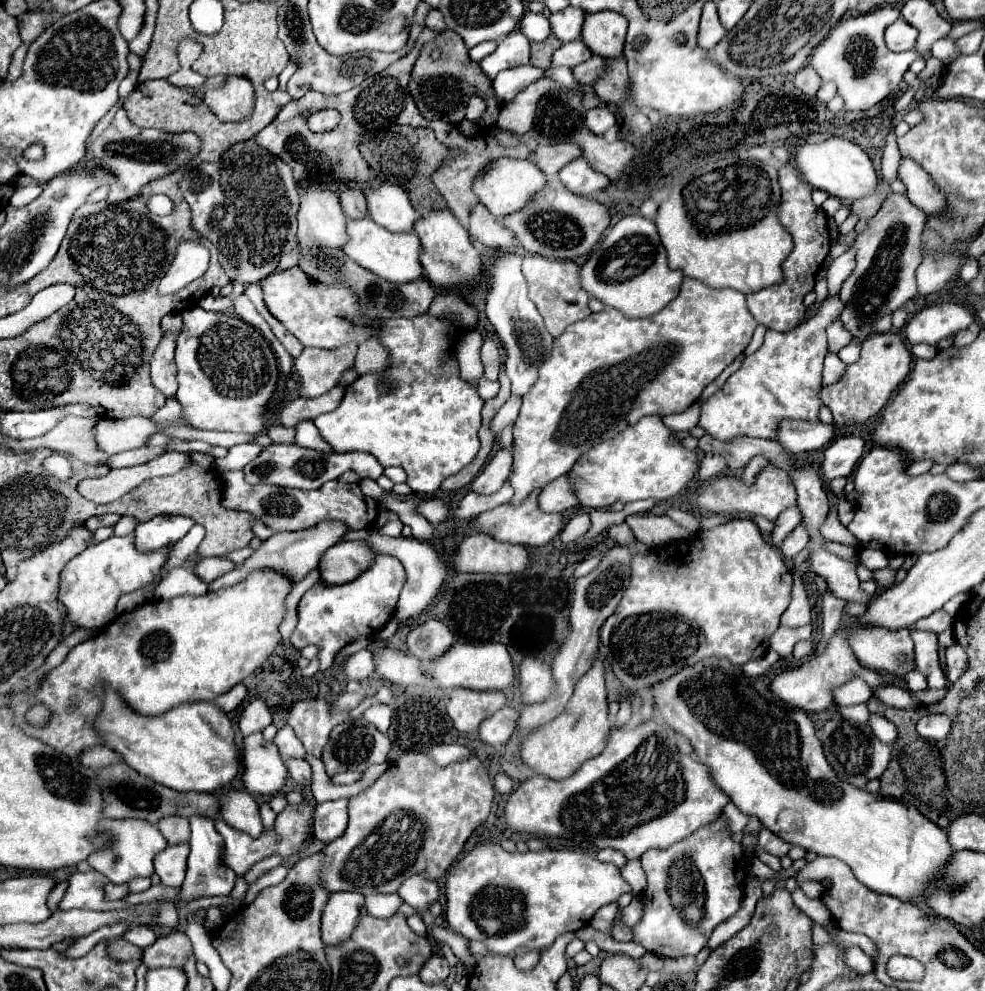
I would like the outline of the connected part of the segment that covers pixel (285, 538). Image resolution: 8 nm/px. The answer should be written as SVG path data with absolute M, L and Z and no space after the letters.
M320 522L318 526L312 526L312 528L306 528L306 530L300 530L300 532L276 532L274 536L270 536L268 540L262 542L262 546L258 550L254 550L254 554L242 564L242 566L236 566L230 574L224 574L220 578L216 578L214 582L208 584L210 590L220 590L224 586L234 586L236 582L244 580L252 570L258 570L258 568L272 568L272 570L280 570L284 574L288 574L294 582L302 580L310 570L314 570L320 562L320 556L334 544L342 542L344 534L346 534L346 524L344 522Z

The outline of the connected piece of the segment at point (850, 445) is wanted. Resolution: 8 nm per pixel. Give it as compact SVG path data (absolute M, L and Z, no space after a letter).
M844 436L836 438L824 452L824 462L822 462L822 482L824 490L828 494L828 504L836 504L836 496L830 492L830 482L834 478L848 478L860 456L864 454L864 440L858 436Z

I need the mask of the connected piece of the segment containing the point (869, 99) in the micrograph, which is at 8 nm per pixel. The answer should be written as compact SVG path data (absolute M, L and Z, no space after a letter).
M886 6L860 14L854 18L840 20L830 34L810 54L810 64L824 82L834 82L838 94L844 98L846 110L868 110L884 100L902 80L902 74L918 58L912 50L906 54L890 52L884 44L884 30L900 16L898 8Z

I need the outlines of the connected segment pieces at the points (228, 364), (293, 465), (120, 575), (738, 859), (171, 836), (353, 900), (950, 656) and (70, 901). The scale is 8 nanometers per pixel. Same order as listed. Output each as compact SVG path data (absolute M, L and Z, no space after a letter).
M200 306L180 312L184 328L176 340L178 392L184 420L200 430L260 434L266 404L276 388L276 356L256 328L236 316L204 312Z
M270 444L264 448L256 460L244 466L244 478L248 484L274 484L284 488L298 488L298 490L316 490L328 480L340 478L344 472L356 472L360 479L372 478L376 480L382 476L382 466L376 462L374 456L366 452L318 452L310 448L302 448L296 444Z
M110 536L100 544L88 546L74 560L70 560L60 574L58 598L66 606L70 622L74 622L80 628L100 630L114 620L116 602L122 594L142 590L144 596L150 596L152 586L154 582L158 582L162 574L162 566L170 556L170 550L172 546L164 546L162 550L154 550L154 552L140 552L134 546L132 536L124 536L124 538Z
M722 816L716 822L690 834L690 838L684 838L666 850L648 850L646 854L642 854L640 862L646 872L648 886L642 894L644 918L634 926L634 942L642 944L648 952L658 952L668 958L696 956L706 946L712 930L720 922L732 918L742 906L742 882L746 878L742 862L746 862L746 858L742 846L730 840L730 832L726 830Z
M166 816L162 818L162 822L156 824L160 834L170 842L170 844L178 844L178 842L188 842L190 838L190 824L186 818L182 816Z
M334 892L322 912L324 946L338 946L352 934L358 918L366 916L364 896L358 892Z
M952 644L948 650L946 650L946 670L948 670L948 682L954 684L960 674L966 670L968 666L968 656L964 652L962 646L958 644Z
M96 870L90 872L76 872L68 880L68 892L60 902L60 910L114 910L120 902L106 902L104 900L104 886L108 878Z

